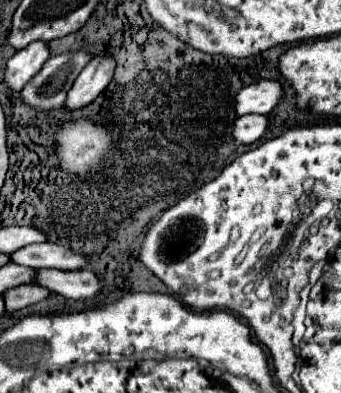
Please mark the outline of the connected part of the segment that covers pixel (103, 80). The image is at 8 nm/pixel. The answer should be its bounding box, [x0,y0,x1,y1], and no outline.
[66,54,116,110]

